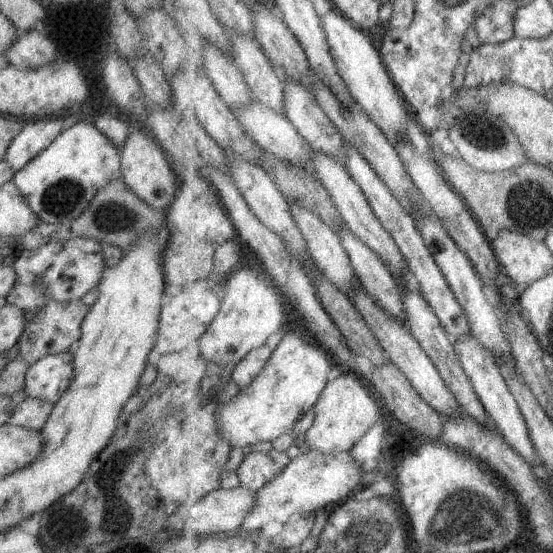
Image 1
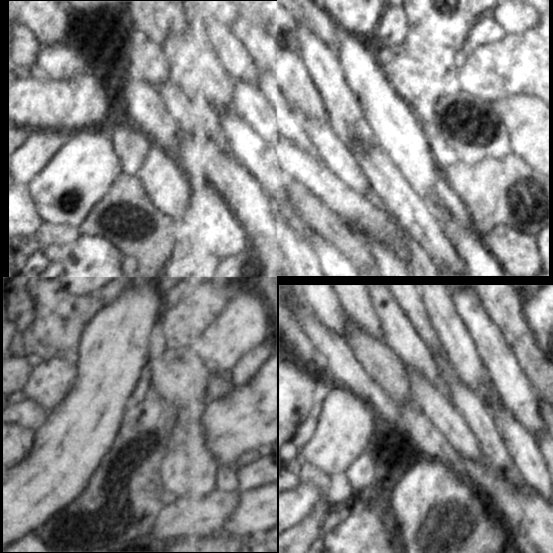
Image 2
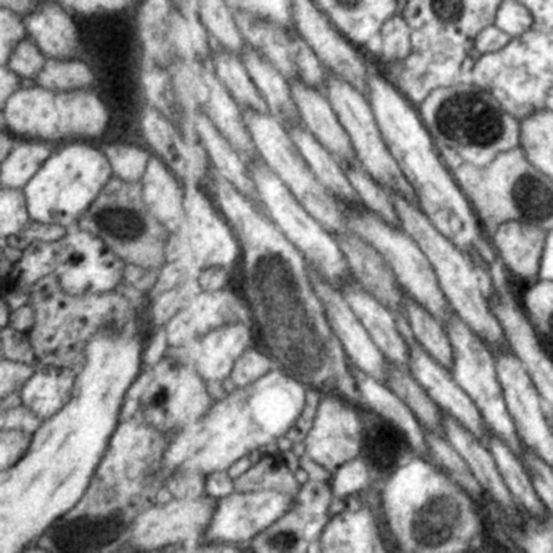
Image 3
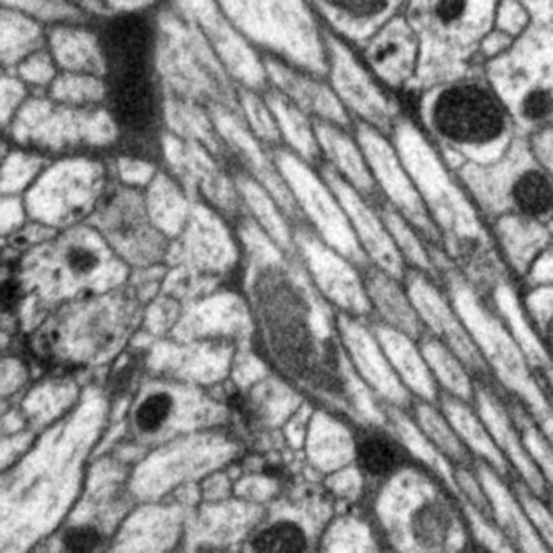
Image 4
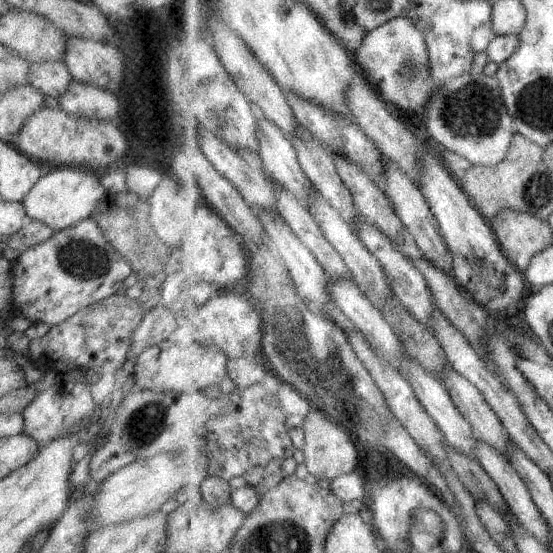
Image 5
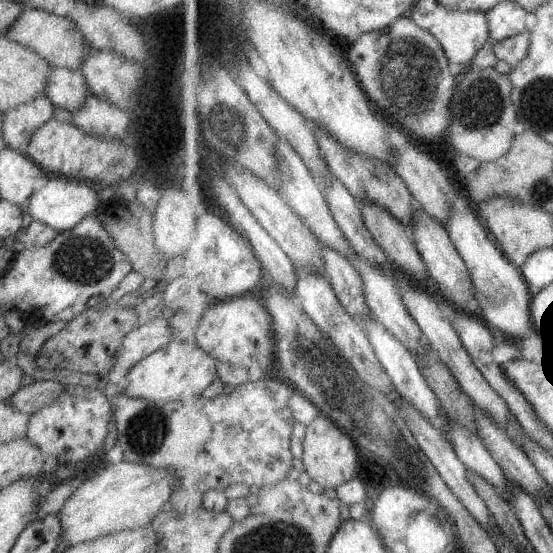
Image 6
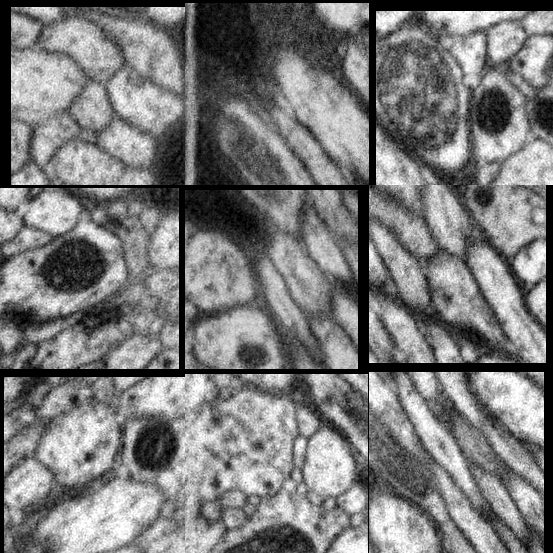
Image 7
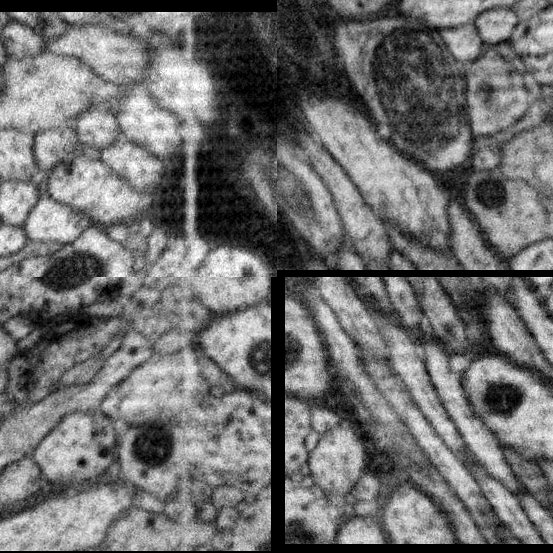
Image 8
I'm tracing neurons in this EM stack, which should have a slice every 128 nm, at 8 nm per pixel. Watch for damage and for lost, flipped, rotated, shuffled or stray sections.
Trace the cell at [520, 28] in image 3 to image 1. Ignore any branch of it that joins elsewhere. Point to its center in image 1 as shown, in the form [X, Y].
[538, 18]

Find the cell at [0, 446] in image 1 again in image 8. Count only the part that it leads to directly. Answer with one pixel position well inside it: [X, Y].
[21, 480]

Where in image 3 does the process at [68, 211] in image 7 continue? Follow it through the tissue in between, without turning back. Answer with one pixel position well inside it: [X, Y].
[68, 183]

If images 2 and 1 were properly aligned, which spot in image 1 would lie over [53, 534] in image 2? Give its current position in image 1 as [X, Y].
[51, 536]

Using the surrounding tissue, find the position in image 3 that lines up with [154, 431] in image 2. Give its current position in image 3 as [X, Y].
[152, 433]

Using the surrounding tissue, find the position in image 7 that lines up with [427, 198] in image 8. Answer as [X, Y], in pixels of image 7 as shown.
[421, 199]

